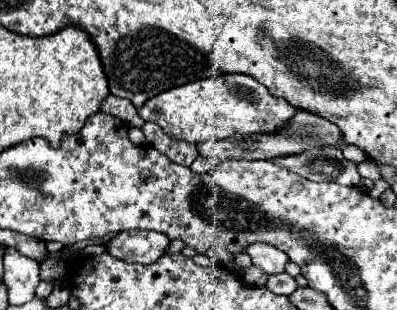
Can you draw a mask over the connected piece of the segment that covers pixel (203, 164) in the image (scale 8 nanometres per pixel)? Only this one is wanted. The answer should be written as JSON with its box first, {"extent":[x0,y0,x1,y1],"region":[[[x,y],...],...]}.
{"extent":[190,155,220,173],"region":[[[200,155],[200,157],[190,165],[190,169],[192,169],[194,173],[206,173],[206,171],[214,169],[218,163],[220,163],[220,161],[214,159],[214,157],[204,157],[204,155]]]}

